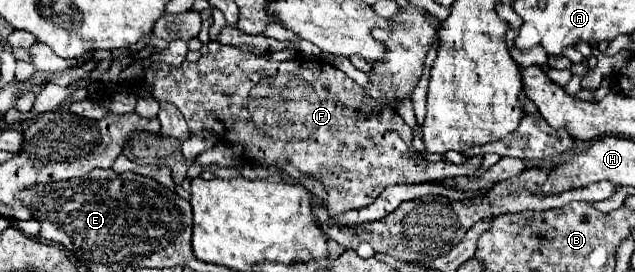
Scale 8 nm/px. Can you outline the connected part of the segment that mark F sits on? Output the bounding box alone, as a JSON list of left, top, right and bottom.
[145,45,483,217]

